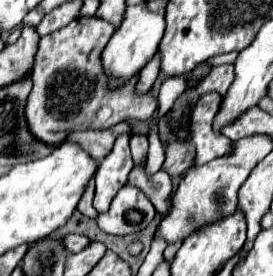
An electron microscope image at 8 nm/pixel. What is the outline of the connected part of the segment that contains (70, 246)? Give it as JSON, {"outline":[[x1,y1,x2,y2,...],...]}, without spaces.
{"outline":[[70,234,70,236,62,238,62,244,64,244,64,248,66,248,68,252,78,252,78,250,82,250,88,242,90,242,90,240,88,240,86,236,78,236,78,234]]}

